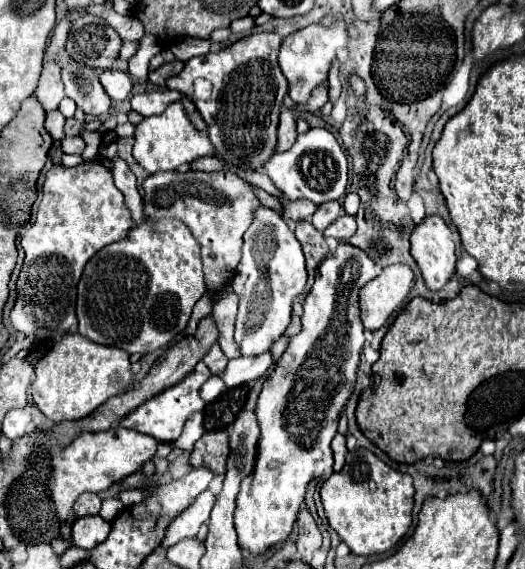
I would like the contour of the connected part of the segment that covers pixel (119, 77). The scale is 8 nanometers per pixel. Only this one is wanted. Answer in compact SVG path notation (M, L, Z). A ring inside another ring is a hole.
M101 71L99 79L101 79L101 85L105 87L105 93L109 95L109 99L123 101L129 97L133 83L125 71Z

